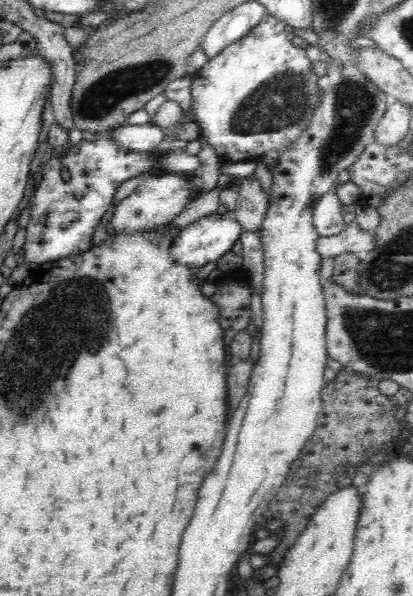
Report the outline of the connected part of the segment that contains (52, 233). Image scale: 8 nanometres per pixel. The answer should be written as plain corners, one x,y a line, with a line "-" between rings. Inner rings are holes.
112,130
104,131
104,137
98,136
93,142
82,140
78,145
70,146
62,159
52,157
44,165
42,182
33,189
29,203
32,218
26,227
27,236
23,244
28,263
43,264
87,252
94,227
106,213
122,181
154,169
190,175
200,167
198,156
188,152
180,155
170,152
163,156
152,156
150,152
130,152
112,142
109,137
-
63,167
70,171
71,179
68,182
62,180

